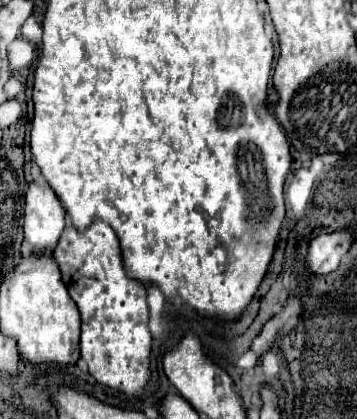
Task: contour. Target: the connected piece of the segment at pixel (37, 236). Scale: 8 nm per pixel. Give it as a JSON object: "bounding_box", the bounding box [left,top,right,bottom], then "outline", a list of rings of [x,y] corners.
{"bounding_box":[25,182,65,252],"outline":[[[31,182],[25,192],[25,240],[33,250],[53,252],[65,228],[63,204],[45,182]]]}

